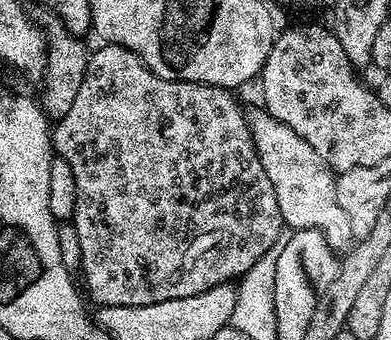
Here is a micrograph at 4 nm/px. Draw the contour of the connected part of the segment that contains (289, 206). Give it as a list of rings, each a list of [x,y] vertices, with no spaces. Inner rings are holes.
[[[250,110],[247,118],[263,173],[267,173],[271,185],[275,185],[275,201],[279,201],[282,224],[289,229],[319,230],[335,252],[344,252],[354,238],[347,216],[339,205],[339,197],[335,197],[337,181],[333,170],[307,141],[303,141],[303,137],[299,137],[299,133],[295,133],[295,129],[283,125],[283,121],[275,121],[269,111]]]

